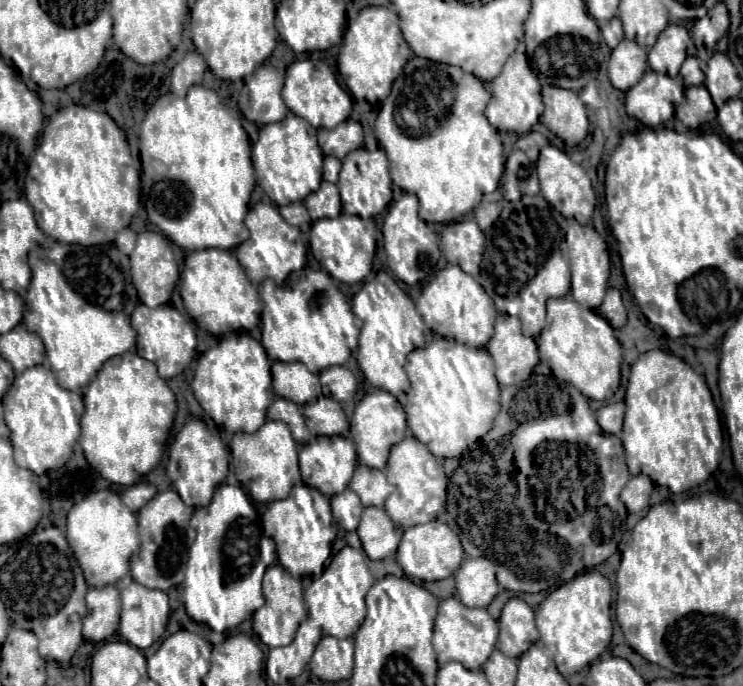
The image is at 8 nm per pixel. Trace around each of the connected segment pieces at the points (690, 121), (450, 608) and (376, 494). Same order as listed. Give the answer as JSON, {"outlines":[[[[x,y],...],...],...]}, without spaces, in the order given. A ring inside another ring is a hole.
{"outlines":[[[[703,85],[689,87],[685,91],[685,100],[676,108],[676,118],[687,128],[695,130],[700,125],[715,119],[715,105],[709,91]]],[[[457,597],[443,599],[437,609],[435,631],[433,631],[433,649],[439,665],[449,661],[459,661],[467,669],[481,669],[489,659],[497,643],[497,621],[487,613],[487,609],[471,609],[463,605]]],[[[357,465],[349,487],[359,495],[361,503],[365,503],[365,507],[369,507],[369,505],[383,507],[385,499],[393,493],[393,487],[389,487],[385,473],[379,469],[365,467],[365,465]]]]}

